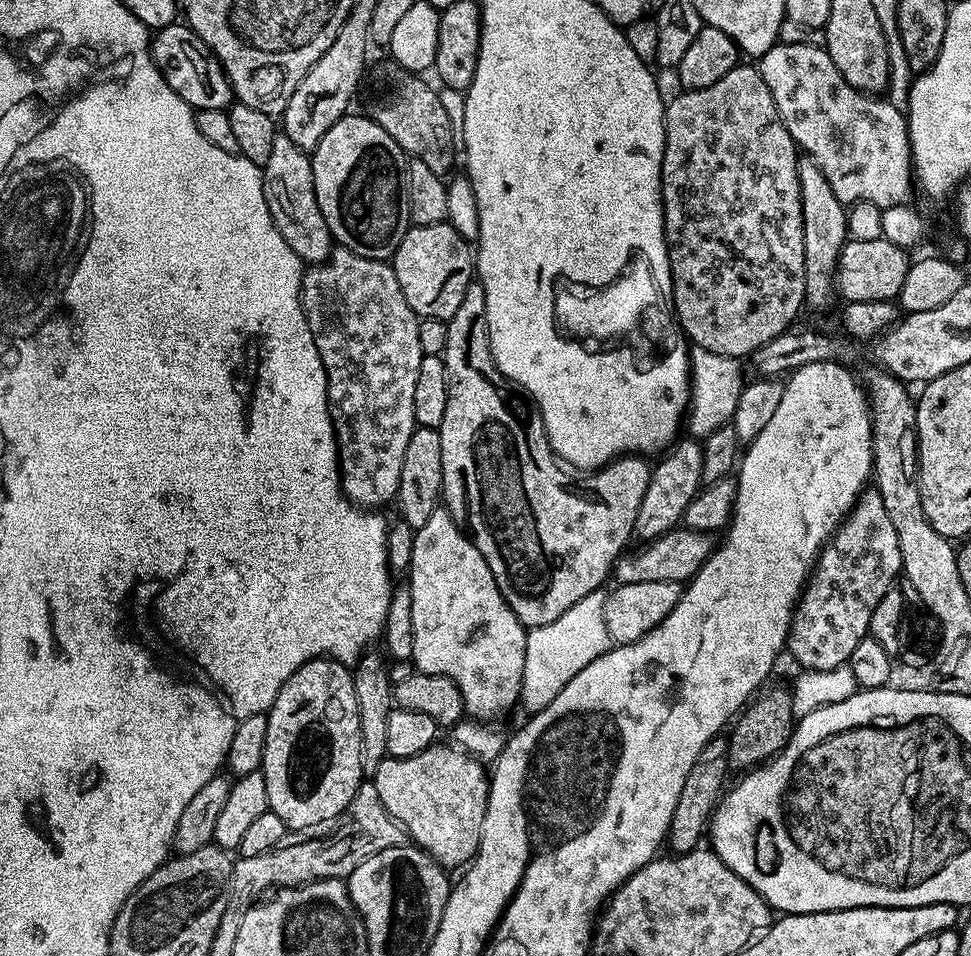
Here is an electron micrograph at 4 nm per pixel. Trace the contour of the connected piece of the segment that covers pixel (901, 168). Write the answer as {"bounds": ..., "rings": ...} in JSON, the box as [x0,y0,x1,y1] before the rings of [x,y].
{"bounds":[758,42,914,210],"rings":[[[778,42],[759,59],[758,67],[792,140],[826,174],[826,182],[830,182],[841,202],[851,206],[865,200],[883,210],[899,208],[911,201],[908,199],[912,188],[914,192],[914,173],[905,113],[899,112],[887,99],[849,86],[824,47]]]}

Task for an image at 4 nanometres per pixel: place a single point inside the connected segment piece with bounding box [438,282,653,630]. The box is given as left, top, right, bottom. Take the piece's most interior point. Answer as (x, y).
(546, 551)

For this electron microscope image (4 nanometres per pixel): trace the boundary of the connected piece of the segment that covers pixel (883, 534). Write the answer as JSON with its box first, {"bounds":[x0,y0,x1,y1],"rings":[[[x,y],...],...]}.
{"bounds":[787,486,902,670],"rings":[[[874,486],[865,487],[851,512],[845,516],[831,540],[820,550],[816,567],[808,577],[800,593],[800,601],[792,613],[792,625],[788,631],[787,651],[801,665],[801,669],[834,670],[847,665],[854,654],[854,646],[869,635],[870,618],[874,618],[874,609],[878,602],[886,598],[886,594],[897,583],[902,572],[902,550],[898,550],[898,533],[894,530],[894,522],[890,522],[890,514],[886,514],[886,506],[882,506],[882,494]]]}

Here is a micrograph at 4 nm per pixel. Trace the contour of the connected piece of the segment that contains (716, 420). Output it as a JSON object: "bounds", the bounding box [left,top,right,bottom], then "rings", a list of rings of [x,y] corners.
{"bounds":[686,347,746,438],"rings":[[[693,347],[688,357],[690,369],[690,403],[686,409],[686,432],[692,438],[714,434],[731,421],[738,406],[746,377],[740,369],[741,361],[734,356],[714,354],[705,348]]]}

